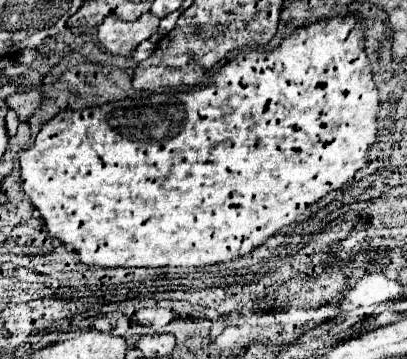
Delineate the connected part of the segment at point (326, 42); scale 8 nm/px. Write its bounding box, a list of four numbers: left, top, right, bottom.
[20,16,378,268]

